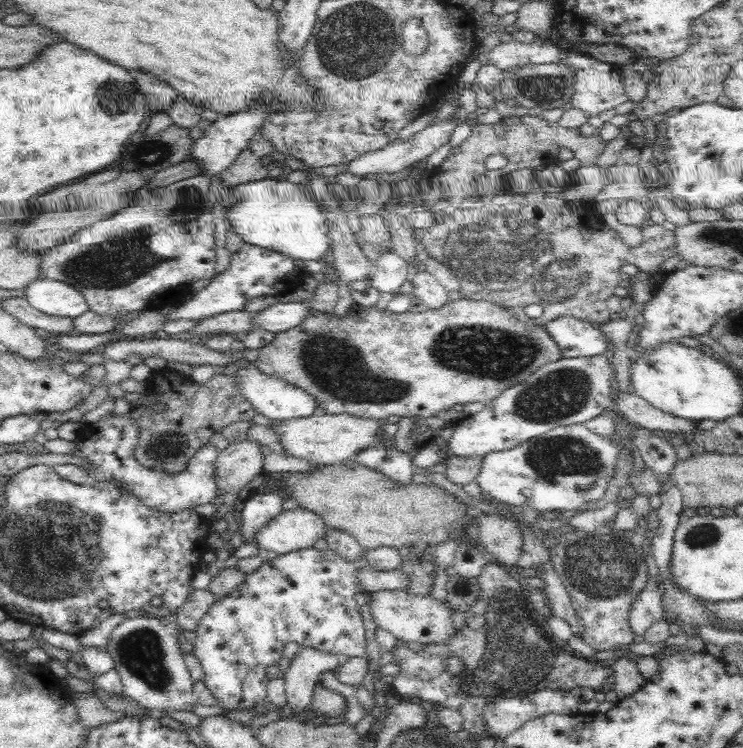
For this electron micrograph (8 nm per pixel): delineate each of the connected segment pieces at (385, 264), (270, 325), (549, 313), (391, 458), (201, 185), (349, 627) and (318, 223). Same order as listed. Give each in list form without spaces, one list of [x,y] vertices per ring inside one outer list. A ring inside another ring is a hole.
[[[394,250],[384,251],[374,262],[375,270],[372,272],[371,286],[379,292],[390,292],[394,295],[399,292],[400,286],[408,277],[408,263]]]
[[[302,302],[275,303],[268,308],[253,313],[256,329],[281,333],[304,322],[304,317],[312,310]]]
[[[540,195],[532,196],[516,196],[514,200],[507,203],[507,205],[493,205],[488,206],[488,210],[458,210],[454,216],[445,216],[440,221],[433,221],[424,229],[416,230],[416,242],[422,242],[425,246],[425,255],[434,257],[438,262],[442,263],[448,268],[450,274],[456,276],[461,283],[459,288],[460,294],[468,299],[493,302],[507,308],[520,322],[532,325],[543,325],[562,315],[570,315],[580,320],[592,323],[605,323],[610,321],[614,316],[607,307],[607,298],[619,292],[617,283],[620,267],[623,264],[635,264],[640,271],[650,274],[658,274],[660,270],[658,266],[670,256],[674,256],[677,252],[675,247],[675,231],[664,229],[660,224],[646,223],[640,227],[642,231],[642,242],[637,247],[627,247],[620,235],[614,229],[605,225],[599,220],[598,215],[593,213],[592,204],[589,200],[583,201],[566,201],[566,208],[561,215],[554,215],[550,211],[550,207],[543,201]]]
[[[368,446],[354,456],[357,461],[368,469],[377,470],[387,476],[396,485],[412,483],[414,469],[412,454],[399,452],[396,448],[382,446]]]
[[[194,176],[192,178],[186,178],[185,180],[174,182],[166,186],[166,188],[160,188],[158,190],[158,205],[150,206],[147,204],[138,204],[132,201],[128,207],[124,207],[122,210],[117,211],[111,217],[104,220],[99,220],[94,224],[85,226],[80,230],[77,230],[72,238],[69,238],[65,243],[59,244],[58,246],[47,249],[43,252],[39,264],[39,278],[47,278],[48,280],[57,280],[58,282],[64,282],[68,286],[72,286],[81,296],[84,297],[85,303],[88,305],[88,310],[99,314],[102,318],[106,316],[122,316],[134,310],[150,311],[154,309],[161,299],[165,298],[170,294],[177,294],[183,288],[188,285],[207,278],[214,278],[216,276],[216,252],[214,251],[214,215],[212,215],[212,207],[215,202],[210,189],[208,188],[211,184],[212,177],[208,176]]]
[[[314,547],[306,548],[302,550],[294,550],[288,554],[278,555],[274,560],[263,562],[258,570],[247,573],[242,584],[239,587],[228,594],[225,597],[219,597],[216,599],[212,606],[206,611],[206,614],[200,618],[198,626],[196,627],[196,637],[192,641],[193,656],[200,661],[201,669],[203,670],[203,677],[201,681],[206,684],[206,688],[212,692],[212,696],[216,698],[216,706],[225,708],[228,710],[239,709],[254,709],[257,704],[262,705],[267,701],[268,693],[266,691],[266,685],[270,682],[270,679],[266,677],[266,670],[270,666],[279,665],[284,655],[284,644],[288,642],[296,642],[301,646],[309,646],[328,654],[341,656],[343,659],[362,657],[366,658],[366,632],[364,631],[364,623],[360,614],[360,609],[356,605],[356,593],[362,593],[361,586],[357,582],[356,571],[358,570],[358,563],[344,560],[341,556],[338,556],[333,550],[329,548],[326,550],[318,550]]]
[[[262,179],[231,188],[237,201],[225,214],[226,222],[245,243],[285,254],[293,259],[317,260],[331,248],[322,207],[302,187],[278,179]]]

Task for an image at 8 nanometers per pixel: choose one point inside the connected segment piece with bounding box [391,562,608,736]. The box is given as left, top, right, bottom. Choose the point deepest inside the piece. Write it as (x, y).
(507, 648)

